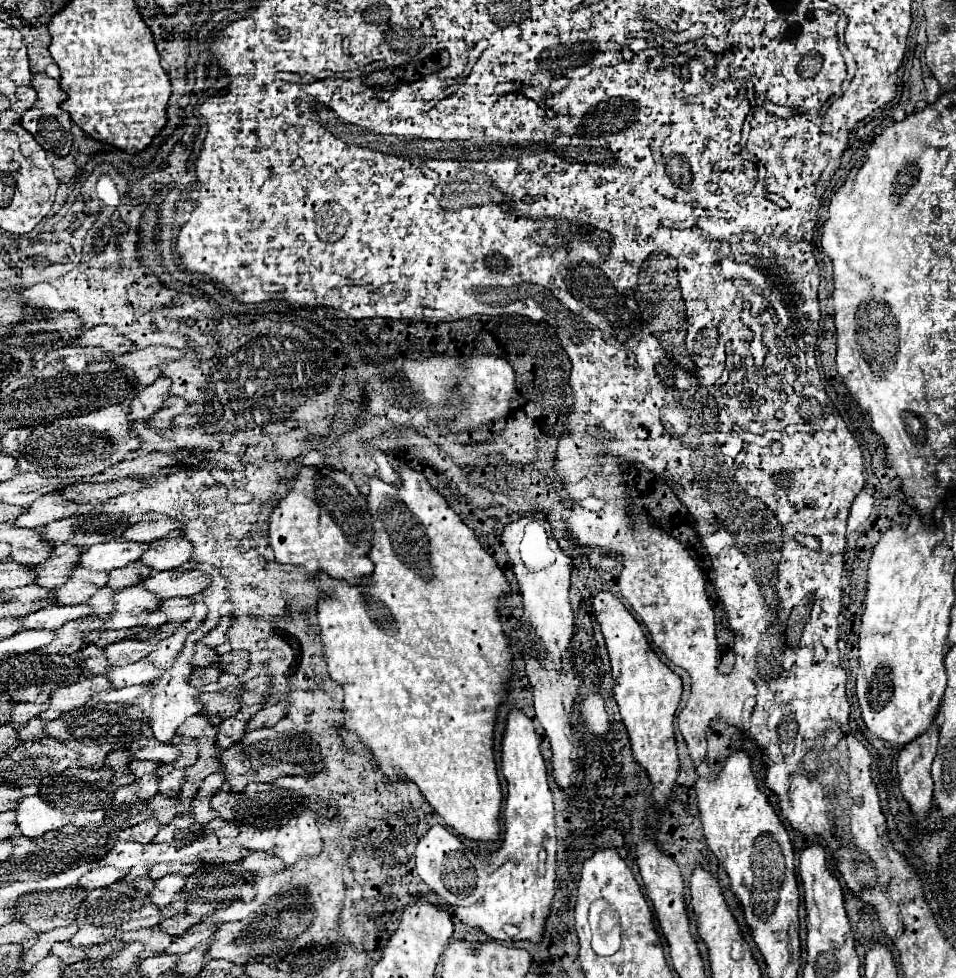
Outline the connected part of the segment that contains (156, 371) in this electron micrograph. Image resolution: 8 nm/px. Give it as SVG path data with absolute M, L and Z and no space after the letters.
M145 347L145 349L137 349L129 355L121 355L115 361L123 367L129 367L135 371L137 379L141 385L151 385L155 379L161 377L161 363L165 359L181 359L185 353L179 353L177 349L169 349L169 347Z

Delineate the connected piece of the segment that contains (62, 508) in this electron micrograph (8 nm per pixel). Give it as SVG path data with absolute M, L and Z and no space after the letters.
M57 493L43 495L15 523L17 523L17 527L29 527L29 529L45 527L51 521L67 519L67 517L75 515L75 507L77 507L77 503L63 495L57 495Z

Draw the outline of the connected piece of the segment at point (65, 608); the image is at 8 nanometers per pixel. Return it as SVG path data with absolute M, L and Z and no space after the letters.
M51 605L23 617L21 623L25 629L59 629L69 621L89 617L93 609L89 605Z

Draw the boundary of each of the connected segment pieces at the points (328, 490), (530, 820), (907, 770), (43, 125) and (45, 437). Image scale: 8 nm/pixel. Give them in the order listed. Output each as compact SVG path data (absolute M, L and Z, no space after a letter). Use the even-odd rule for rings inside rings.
M301 467L299 479L291 481L291 491L279 501L277 509L271 513L269 523L269 543L275 551L275 559L287 565L301 565L309 577L325 573L333 579L343 579L349 585L365 583L373 573L373 561L369 559L369 549L373 547L373 529L367 511L367 499L359 493L357 485L343 471L335 469L311 469Z
M513 709L507 719L503 743L501 743L503 755L501 755L501 771L509 785L507 805L505 805L505 841L499 849L499 853L491 855L479 855L467 851L459 837L451 835L445 827L435 825L427 831L423 839L419 839L415 849L417 859L417 873L419 877L447 899L447 903L453 905L459 921L467 927L483 931L489 939L497 941L531 941L539 943L545 933L545 921L551 913L551 903L555 895L555 849L557 849L557 831L555 831L555 819L553 819L553 797L547 785L547 769L545 761L539 751L539 737L535 733L533 721L523 715L523 711ZM539 851L547 853L547 873L545 877L537 877L537 859Z
M933 723L931 729L927 729L927 733L911 741L899 753L897 763L899 789L917 821L921 821L931 809L931 797L933 797L931 763L937 753L937 733L939 727L937 723Z
M39 73L39 75L33 77L33 87L35 87L35 91L37 91L37 101L35 101L35 105L33 105L27 113L23 113L21 125L37 139L37 143L39 143L45 151L49 151L49 153L53 153L53 155L57 155L57 157L67 157L67 155L71 153L71 147L73 147L71 117L69 117L69 113L65 113L65 111L59 107L61 101L65 101L67 97L65 97L65 93L59 89L59 81L47 77L45 73Z
M109 405L87 415L59 419L53 425L37 425L37 427L23 427L11 429L1 437L1 453L9 453L19 461L19 471L35 471L41 475L61 475L61 477L81 477L89 473L99 473L113 463L129 459L131 453L141 449L141 439L133 435L133 425L129 419L129 405Z

